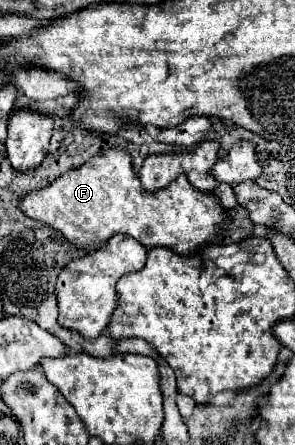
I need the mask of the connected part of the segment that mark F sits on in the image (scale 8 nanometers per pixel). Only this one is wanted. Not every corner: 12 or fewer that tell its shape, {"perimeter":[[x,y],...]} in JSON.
{"perimeter":[[110,149],[22,211],[96,251],[116,233],[194,255],[230,223],[178,175],[144,193]]}

